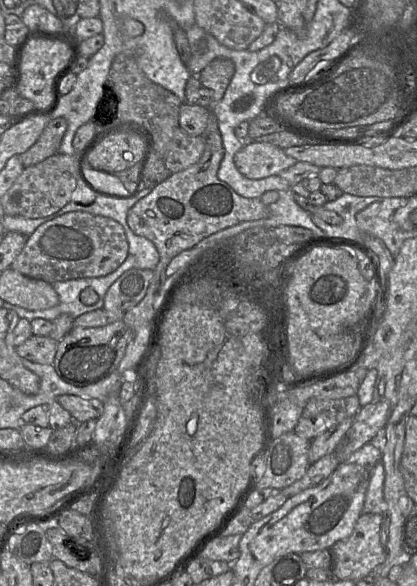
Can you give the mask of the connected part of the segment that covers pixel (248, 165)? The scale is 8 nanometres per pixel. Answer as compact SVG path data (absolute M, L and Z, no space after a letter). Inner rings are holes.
M243 142L244 146L234 155L237 170L246 178L257 180L267 178L296 164L297 160L285 154L284 150L268 142Z

